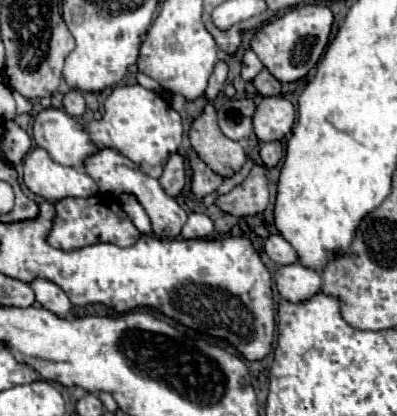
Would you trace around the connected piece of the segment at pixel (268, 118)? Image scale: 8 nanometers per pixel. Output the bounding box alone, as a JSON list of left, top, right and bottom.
[253,98,295,142]

